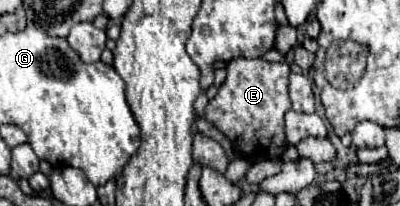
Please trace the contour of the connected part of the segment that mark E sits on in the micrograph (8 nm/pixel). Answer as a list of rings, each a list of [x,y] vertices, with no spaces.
[[[234,58],[228,62],[226,72],[226,82],[218,88],[218,94],[208,102],[204,118],[232,140],[236,152],[244,160],[260,162],[280,158],[286,150],[284,114],[286,110],[290,110],[288,64],[266,62],[262,58]]]

